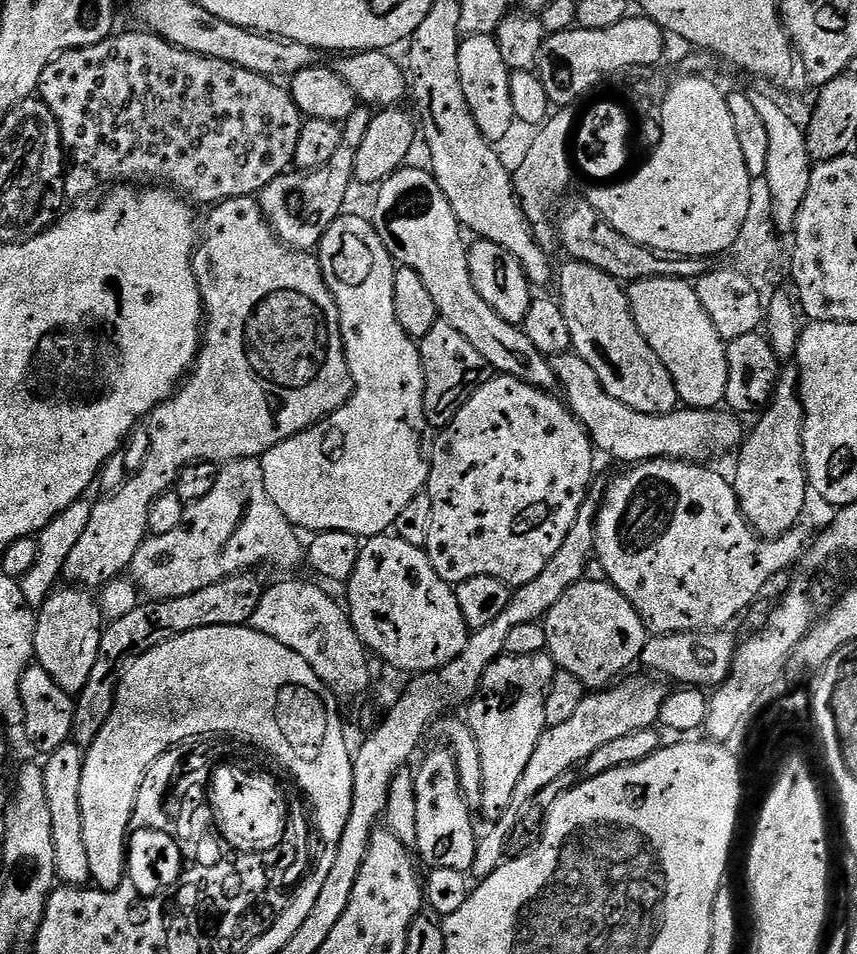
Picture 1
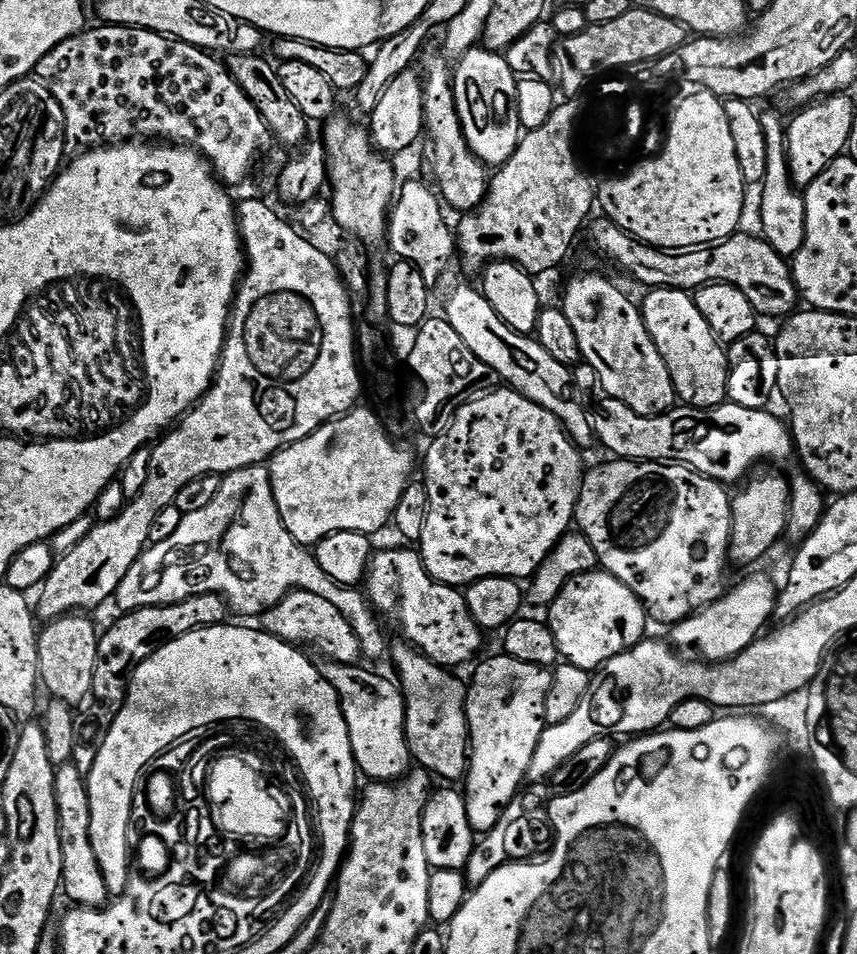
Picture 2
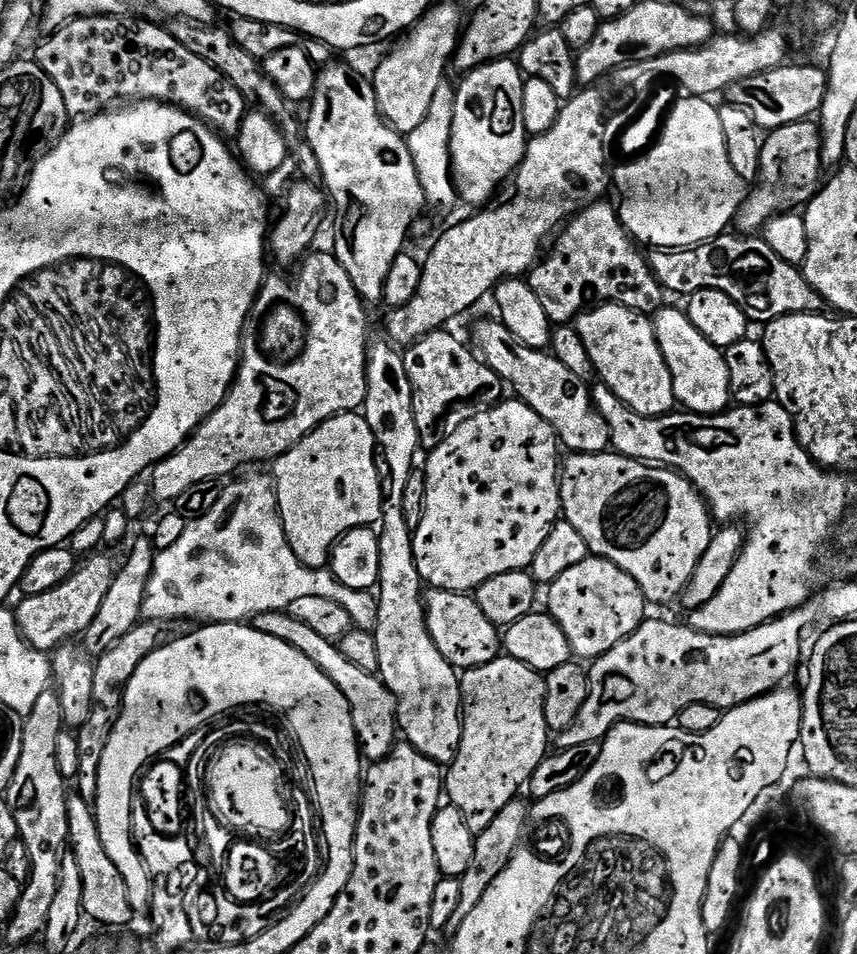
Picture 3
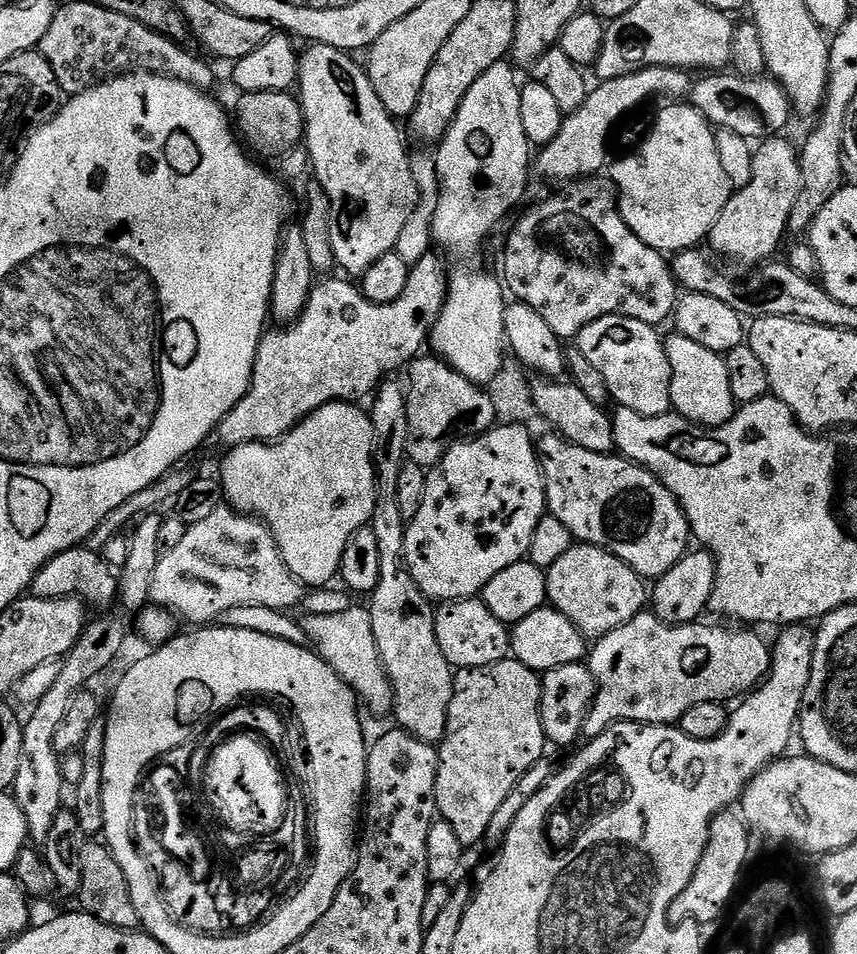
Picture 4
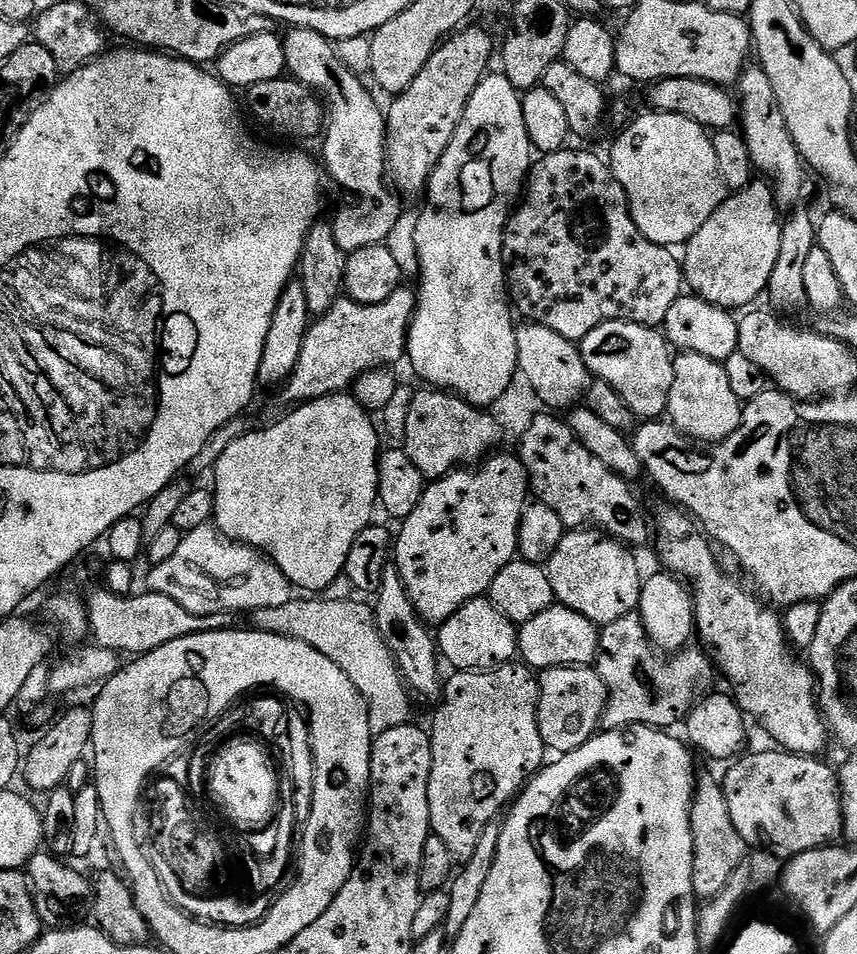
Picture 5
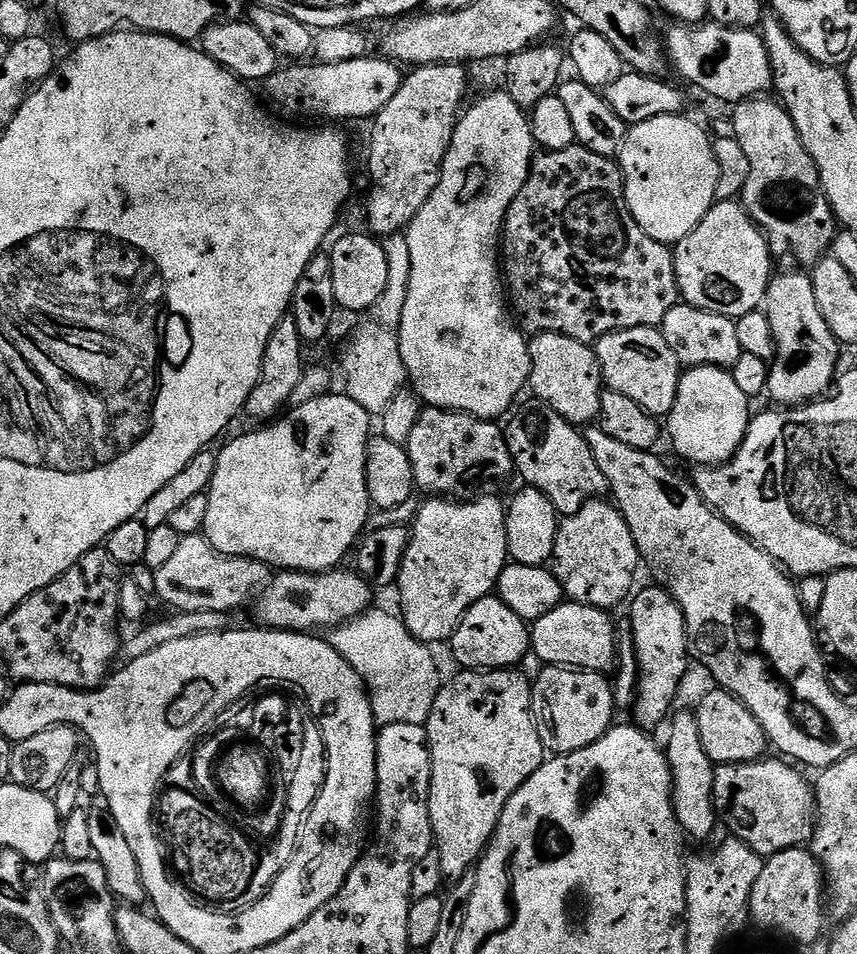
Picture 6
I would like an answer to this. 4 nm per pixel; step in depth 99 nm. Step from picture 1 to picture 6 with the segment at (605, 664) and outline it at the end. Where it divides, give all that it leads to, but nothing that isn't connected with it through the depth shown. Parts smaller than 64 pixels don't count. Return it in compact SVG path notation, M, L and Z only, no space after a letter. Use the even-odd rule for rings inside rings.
M604 498L588 500L578 514L565 516L559 521L550 570L564 587L565 597L571 603L613 610L612 608L618 607L624 599L625 603L633 595L632 583L636 580L636 567L639 569L641 564L640 551L634 542L634 534L630 534L630 526L626 526L626 518L615 503Z

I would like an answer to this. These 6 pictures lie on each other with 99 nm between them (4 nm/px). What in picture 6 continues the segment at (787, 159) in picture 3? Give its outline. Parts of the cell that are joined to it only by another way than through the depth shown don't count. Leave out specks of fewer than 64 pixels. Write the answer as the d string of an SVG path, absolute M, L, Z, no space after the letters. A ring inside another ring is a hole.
M721 200L698 222L698 226L686 238L682 238L675 245L676 281L680 287L683 303L713 312L719 316L745 316L757 311L764 303L764 295L768 289L768 282L774 275L774 257L768 249L767 239L759 226L748 216L747 211L736 200Z

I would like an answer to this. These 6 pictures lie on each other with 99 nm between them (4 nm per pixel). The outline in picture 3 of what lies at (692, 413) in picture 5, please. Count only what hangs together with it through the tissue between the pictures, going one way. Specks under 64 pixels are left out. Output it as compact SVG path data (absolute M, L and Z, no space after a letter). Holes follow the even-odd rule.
M683 307L661 308L655 313L654 327L662 358L666 358L666 366L674 382L677 405L689 412L697 412L700 416L715 416L717 412L725 411L732 400L732 392L730 370L726 370L723 351L706 342L706 338L702 338Z

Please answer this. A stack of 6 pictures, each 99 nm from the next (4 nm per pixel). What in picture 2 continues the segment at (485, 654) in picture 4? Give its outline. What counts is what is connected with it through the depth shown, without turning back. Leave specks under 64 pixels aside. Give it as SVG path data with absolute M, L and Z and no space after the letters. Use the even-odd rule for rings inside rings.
M396 548L393 552L380 552L377 551L373 555L371 562L368 564L368 575L366 577L366 595L369 601L376 602L376 599L380 599L380 604L384 608L392 608L396 604L396 608L400 611L400 628L404 631L403 639L407 643L411 644L413 648L416 648L424 656L429 656L436 664L442 665L442 667L449 670L456 670L459 664L464 664L467 660L472 660L480 652L480 636L482 636L482 629L476 625L474 618L470 614L470 610L466 606L464 601L464 592L460 588L452 588L449 584L440 584L437 580L433 580L432 575L424 568L424 560L420 556L419 551L413 550L412 552L408 548Z

